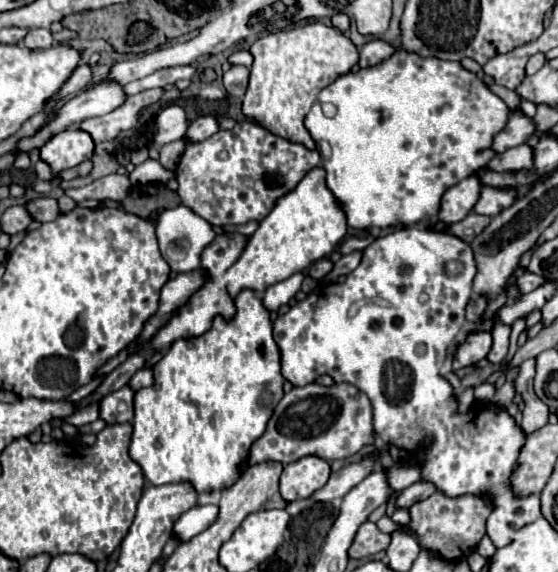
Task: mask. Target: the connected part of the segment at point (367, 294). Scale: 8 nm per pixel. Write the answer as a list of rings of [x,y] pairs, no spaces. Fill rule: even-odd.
[[[408,227],[408,229],[400,229],[400,231],[394,231],[394,233],[388,233],[384,237],[378,237],[370,247],[366,247],[366,251],[362,253],[360,265],[348,275],[348,279],[344,283],[334,285],[332,289],[312,291],[304,301],[296,303],[286,315],[280,315],[274,321],[274,339],[276,339],[276,343],[280,347],[280,353],[282,353],[282,375],[292,385],[302,387],[302,385],[314,383],[316,377],[320,377],[320,375],[330,375],[336,383],[352,383],[358,389],[362,389],[368,395],[368,399],[372,401],[372,409],[374,409],[374,431],[382,437],[382,441],[388,441],[388,443],[394,443],[398,447],[408,449],[412,453],[412,457],[422,465],[422,479],[432,481],[440,491],[444,491],[450,497],[456,497],[456,495],[462,495],[462,493],[484,493],[484,491],[490,491],[494,495],[496,509],[488,517],[488,535],[490,535],[490,539],[494,541],[496,547],[504,547],[504,545],[508,545],[514,539],[514,533],[522,525],[528,525],[528,523],[532,523],[532,521],[536,521],[540,517],[539,495],[528,495],[528,497],[516,499],[512,495],[510,487],[508,487],[508,475],[516,467],[518,451],[520,451],[522,441],[524,441],[524,431],[514,423],[514,419],[504,409],[500,409],[496,405],[494,405],[494,413],[492,413],[492,405],[490,405],[490,407],[472,407],[466,415],[460,415],[456,411],[456,401],[452,397],[450,383],[444,381],[440,377],[440,373],[438,373],[440,371],[440,365],[446,359],[446,349],[450,347],[450,341],[454,341],[454,337],[464,327],[464,321],[466,321],[464,319],[464,307],[466,307],[466,303],[470,299],[472,281],[474,281],[476,271],[478,269],[476,269],[472,247],[468,243],[464,243],[462,239],[454,237],[454,235],[440,233],[440,231],[428,231],[428,229],[416,229],[416,227]],[[424,437],[430,437],[432,439],[430,449],[420,449],[420,441]]]

